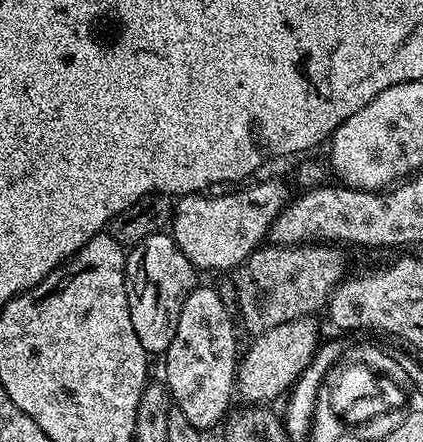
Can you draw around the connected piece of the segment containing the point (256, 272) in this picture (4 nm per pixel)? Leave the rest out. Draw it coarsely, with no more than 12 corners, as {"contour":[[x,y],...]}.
{"contour":[[263,245],[237,278],[251,337],[322,312],[348,274],[331,245]]}

